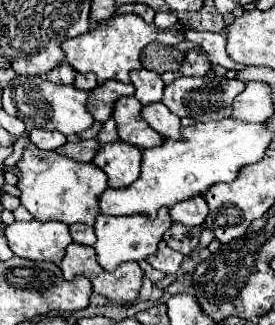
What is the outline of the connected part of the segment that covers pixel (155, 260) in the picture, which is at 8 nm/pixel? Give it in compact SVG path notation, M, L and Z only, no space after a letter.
M160 241L158 251L156 251L154 255L150 255L146 261L148 261L152 267L156 267L158 271L170 275L170 273L176 273L176 271L180 269L180 265L182 265L182 261L184 261L184 255L178 253L178 251L174 251L174 249L170 249L164 241Z

